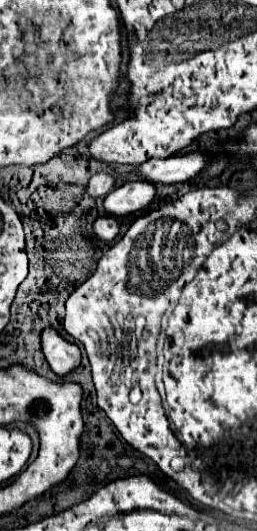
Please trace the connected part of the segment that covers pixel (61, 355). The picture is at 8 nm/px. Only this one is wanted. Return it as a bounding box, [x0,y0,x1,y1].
[41,326,81,376]

